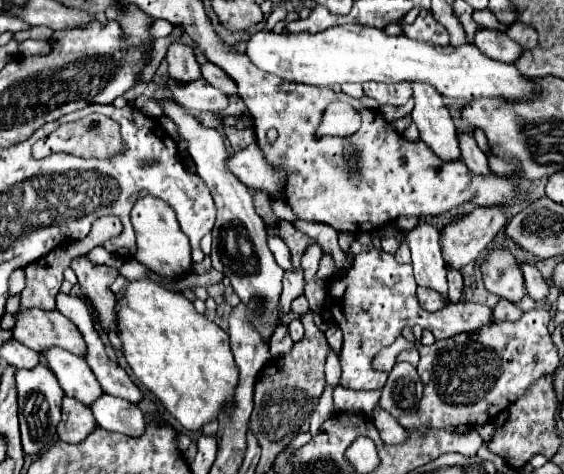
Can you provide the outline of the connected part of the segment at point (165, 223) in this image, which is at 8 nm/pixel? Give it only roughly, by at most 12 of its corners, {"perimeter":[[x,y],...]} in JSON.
{"perimeter":[[154,196],[134,204],[136,260],[184,278],[190,244],[174,210]]}

